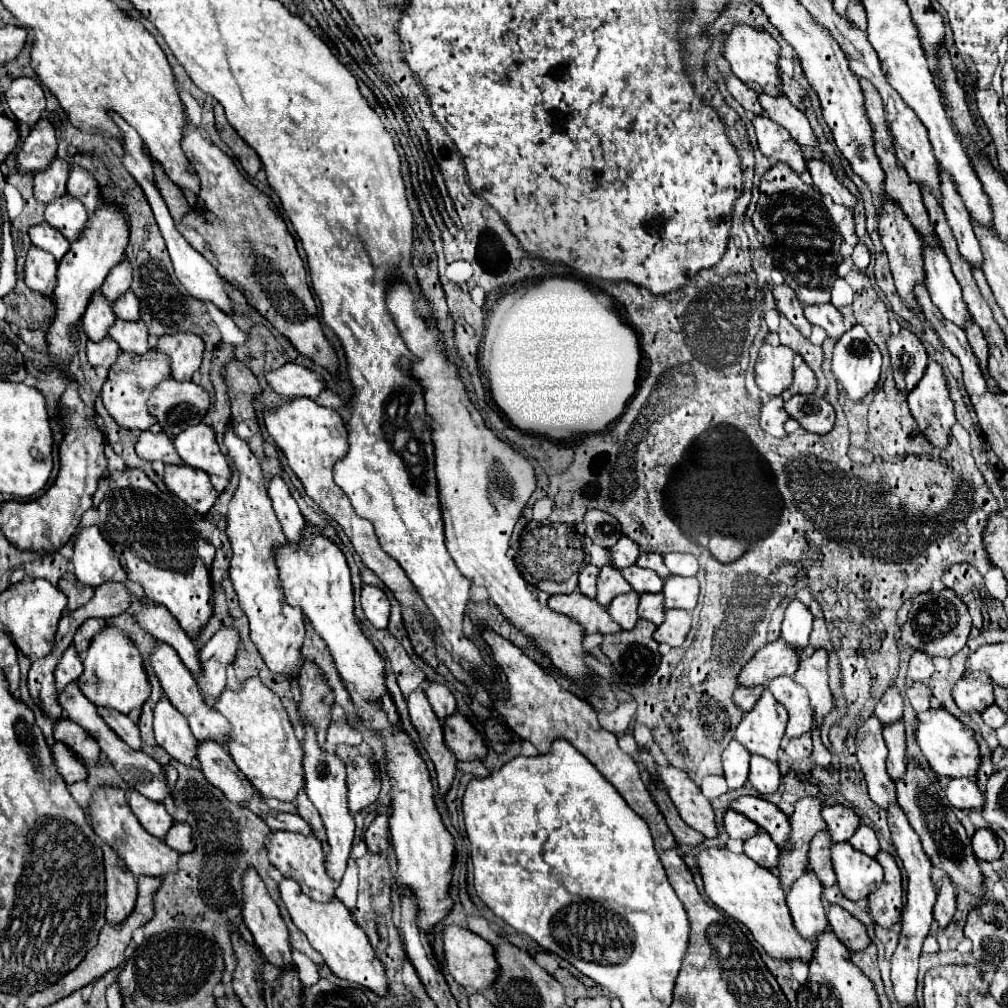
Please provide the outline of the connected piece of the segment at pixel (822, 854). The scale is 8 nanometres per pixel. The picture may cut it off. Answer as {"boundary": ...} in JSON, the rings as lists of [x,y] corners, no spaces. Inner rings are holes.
{"boundary":[[[819,831],[809,843],[809,863],[807,871],[815,873],[823,887],[831,887],[835,883],[835,873],[831,867],[831,841],[827,831]]]}

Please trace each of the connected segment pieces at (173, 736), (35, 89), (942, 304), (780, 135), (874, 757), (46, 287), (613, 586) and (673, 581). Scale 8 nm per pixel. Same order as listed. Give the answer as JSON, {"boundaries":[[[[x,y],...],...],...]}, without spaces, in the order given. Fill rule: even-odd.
{"boundaries":[[[[165,695],[155,705],[153,731],[157,745],[161,745],[173,759],[185,765],[193,765],[197,739],[193,737],[185,717],[169,703]]],[[[29,77],[13,79],[11,87],[5,91],[5,99],[13,115],[29,127],[33,127],[43,117],[45,95],[35,79]]],[[[925,247],[925,273],[927,273],[927,291],[931,301],[939,307],[945,319],[953,321],[959,327],[971,323],[971,313],[967,311],[967,303],[963,303],[963,293],[957,279],[951,273],[949,261],[941,247]]],[[[765,113],[753,115],[751,123],[757,131],[757,143],[759,143],[761,153],[771,161],[787,163],[797,175],[801,175],[801,171],[805,169],[805,159],[803,159],[801,149],[795,143],[795,139],[791,139],[789,131],[779,127]]],[[[875,715],[869,717],[859,727],[855,743],[857,743],[857,757],[865,773],[865,781],[869,785],[869,797],[877,807],[887,811],[891,803],[897,803],[897,799],[895,799],[895,783],[887,775],[885,767],[887,747],[883,743],[881,725],[875,719]]],[[[31,245],[25,261],[25,285],[29,289],[43,293],[45,297],[51,297],[55,283],[57,283],[57,261],[53,259],[53,255]]],[[[603,567],[597,579],[597,597],[595,601],[599,605],[609,605],[617,595],[629,593],[631,585],[623,579],[623,575],[615,567]]],[[[671,575],[663,587],[665,609],[685,609],[693,611],[699,597],[699,583],[695,577]]]]}

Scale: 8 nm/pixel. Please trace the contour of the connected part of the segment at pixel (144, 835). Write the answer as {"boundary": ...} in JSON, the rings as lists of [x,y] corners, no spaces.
{"boundary":[[[97,789],[91,797],[91,827],[93,831],[107,843],[111,845],[117,855],[125,861],[127,869],[135,875],[149,875],[149,877],[165,877],[169,873],[179,871],[177,869],[177,861],[179,861],[179,853],[171,847],[167,847],[161,839],[149,835],[141,823],[137,821],[137,817],[131,813],[129,805],[127,805],[127,795],[121,789]]]}

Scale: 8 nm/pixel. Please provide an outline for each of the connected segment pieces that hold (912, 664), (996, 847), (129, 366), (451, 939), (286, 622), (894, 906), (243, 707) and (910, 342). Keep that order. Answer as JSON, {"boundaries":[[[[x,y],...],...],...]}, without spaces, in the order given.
{"boundaries":[[[[917,651],[917,653],[911,655],[911,659],[909,659],[909,671],[907,671],[907,677],[911,681],[927,681],[933,675],[933,671],[935,671],[935,667],[933,667],[929,655],[925,655],[921,651]]],[[[977,829],[971,837],[971,847],[975,851],[975,857],[979,861],[997,861],[1003,855],[1003,843],[997,839],[997,835],[991,829]]],[[[149,349],[145,355],[131,355],[131,353],[121,353],[117,363],[113,365],[113,369],[109,371],[109,377],[103,385],[101,391],[101,399],[103,405],[107,407],[109,415],[127,429],[151,429],[157,421],[147,413],[147,399],[149,393],[163,381],[169,379],[169,359],[165,355],[161,355],[157,349]]],[[[445,927],[441,933],[441,941],[443,941],[443,951],[445,951],[445,965],[447,971],[451,973],[451,977],[469,989],[485,989],[489,987],[499,971],[499,965],[495,961],[495,951],[491,947],[491,943],[487,943],[483,937],[471,933],[465,927]]],[[[231,421],[225,427],[223,443],[239,471],[239,485],[227,511],[227,537],[233,549],[229,577],[239,597],[239,605],[249,619],[251,641],[259,649],[263,661],[273,673],[293,675],[297,665],[301,663],[299,649],[303,645],[305,625],[303,625],[301,609],[289,607],[285,603],[283,587],[273,561],[273,547],[285,543],[285,535],[279,527],[279,519],[273,513],[259,459],[251,453],[249,443],[235,435]]],[[[879,851],[875,859],[883,867],[885,879],[879,885],[879,889],[867,897],[869,911],[873,923],[877,923],[883,929],[891,929],[895,923],[901,921],[901,871],[895,859],[885,851]]],[[[249,677],[239,691],[223,689],[213,709],[229,719],[231,733],[225,737],[223,745],[251,785],[263,797],[295,801],[297,791],[303,787],[303,749],[279,697],[259,677]]],[[[901,329],[899,335],[889,339],[889,355],[893,367],[893,379],[901,393],[909,393],[917,387],[927,367],[927,353],[915,333]]]]}

